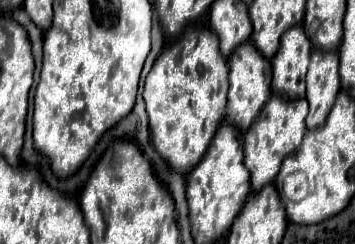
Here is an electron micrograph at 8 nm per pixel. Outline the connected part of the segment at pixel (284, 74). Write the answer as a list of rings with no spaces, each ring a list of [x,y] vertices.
[[[301,24],[289,28],[281,36],[281,46],[271,58],[273,84],[277,94],[297,98],[305,94],[305,74],[311,56],[311,42]]]

